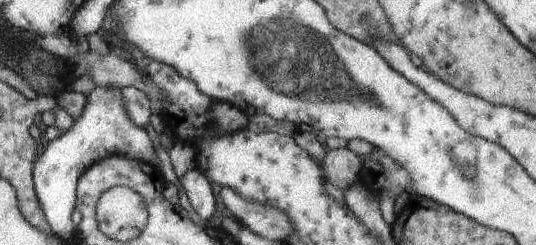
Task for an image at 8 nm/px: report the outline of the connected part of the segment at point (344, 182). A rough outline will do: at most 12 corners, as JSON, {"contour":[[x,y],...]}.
{"contour":[[328,150],[320,163],[325,182],[343,192],[361,180],[362,157]]}

